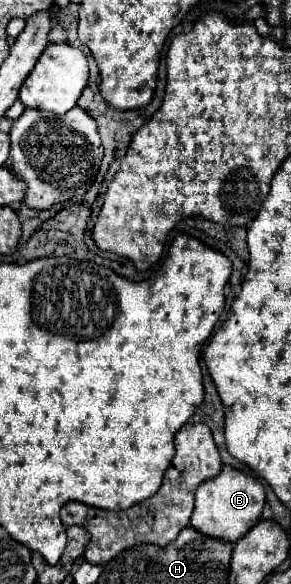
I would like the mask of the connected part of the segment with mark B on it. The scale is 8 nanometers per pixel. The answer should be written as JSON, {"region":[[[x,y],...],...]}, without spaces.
{"region":[[[226,466],[226,468],[222,468],[222,472],[218,476],[210,478],[198,486],[190,526],[212,538],[220,538],[220,540],[236,544],[238,538],[242,538],[260,520],[264,502],[266,502],[264,486],[256,478]]]}

